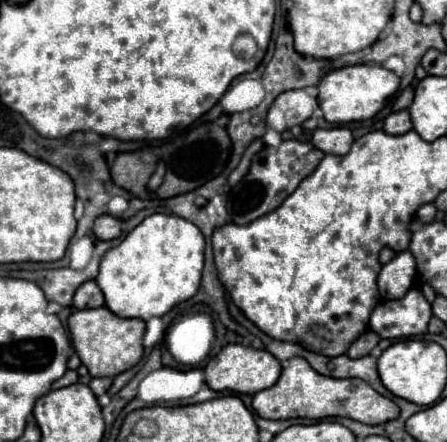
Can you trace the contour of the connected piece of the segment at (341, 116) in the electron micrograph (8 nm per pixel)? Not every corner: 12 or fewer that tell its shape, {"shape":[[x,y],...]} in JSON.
{"shape":[[381,65],[329,71],[317,89],[329,123],[365,121],[399,91]]}

